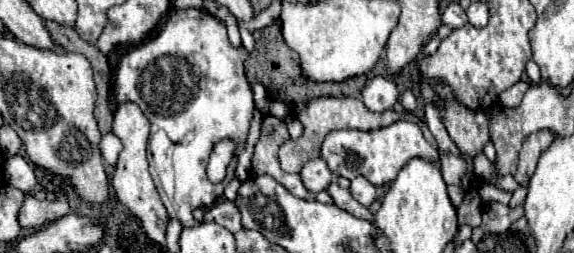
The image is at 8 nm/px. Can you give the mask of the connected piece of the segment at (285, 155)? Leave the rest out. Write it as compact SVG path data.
M326 96L326 98L310 100L310 102L306 104L306 108L298 112L298 120L304 124L302 136L300 136L298 140L288 140L288 142L284 142L284 146L280 146L280 152L278 152L280 166L282 166L282 170L286 170L286 172L298 172L306 160L318 158L318 156L320 156L320 146L322 146L324 136L326 136L328 132L332 132L332 130L338 130L338 128L376 130L376 128L384 128L384 126L388 126L388 124L392 124L392 122L396 122L396 120L410 120L410 122L416 122L416 124L422 128L426 140L436 146L434 136L430 134L426 122L420 120L418 116L414 116L414 114L410 114L410 112L398 114L398 112L394 112L394 110L386 110L386 112L382 112L382 114L370 112L370 110L364 106L364 102L360 102L358 98L334 98L334 96Z

